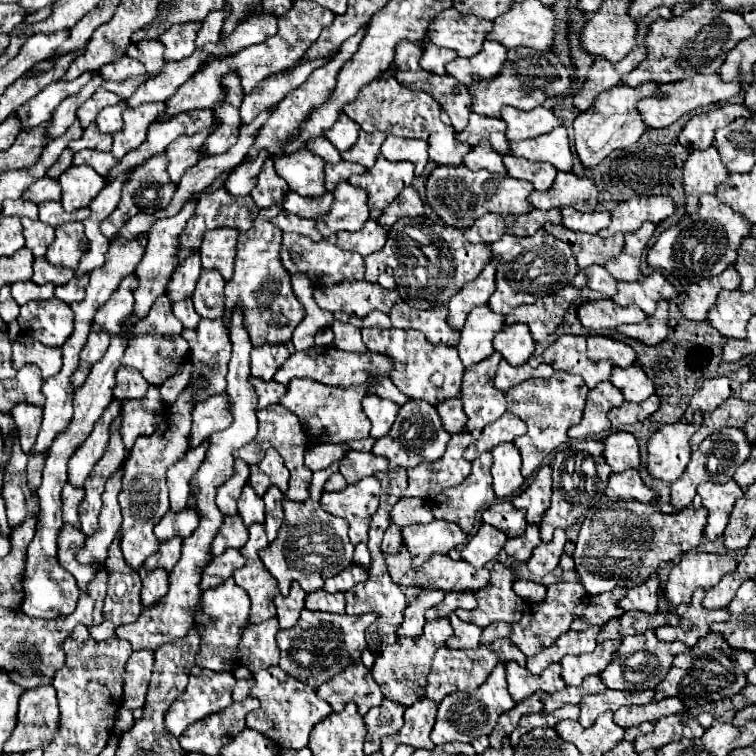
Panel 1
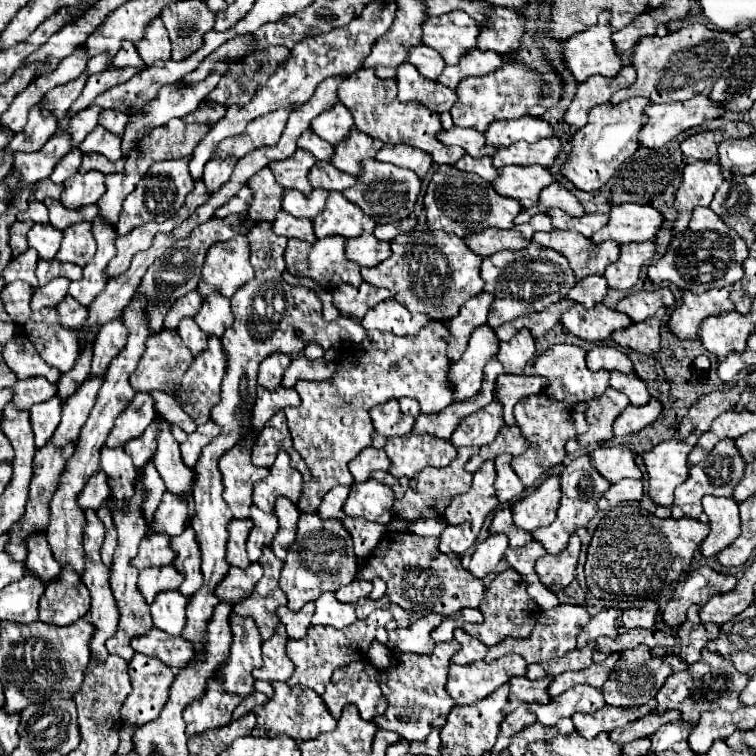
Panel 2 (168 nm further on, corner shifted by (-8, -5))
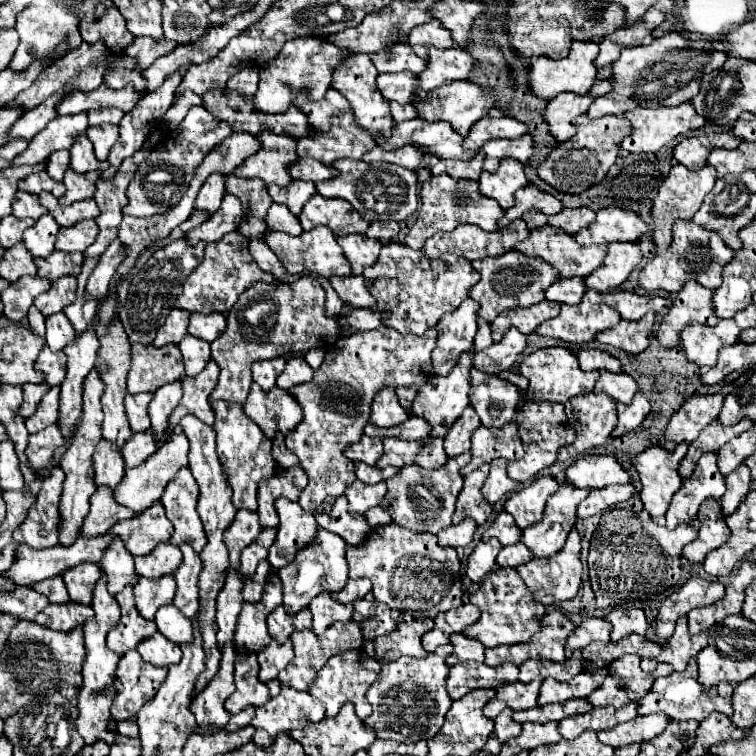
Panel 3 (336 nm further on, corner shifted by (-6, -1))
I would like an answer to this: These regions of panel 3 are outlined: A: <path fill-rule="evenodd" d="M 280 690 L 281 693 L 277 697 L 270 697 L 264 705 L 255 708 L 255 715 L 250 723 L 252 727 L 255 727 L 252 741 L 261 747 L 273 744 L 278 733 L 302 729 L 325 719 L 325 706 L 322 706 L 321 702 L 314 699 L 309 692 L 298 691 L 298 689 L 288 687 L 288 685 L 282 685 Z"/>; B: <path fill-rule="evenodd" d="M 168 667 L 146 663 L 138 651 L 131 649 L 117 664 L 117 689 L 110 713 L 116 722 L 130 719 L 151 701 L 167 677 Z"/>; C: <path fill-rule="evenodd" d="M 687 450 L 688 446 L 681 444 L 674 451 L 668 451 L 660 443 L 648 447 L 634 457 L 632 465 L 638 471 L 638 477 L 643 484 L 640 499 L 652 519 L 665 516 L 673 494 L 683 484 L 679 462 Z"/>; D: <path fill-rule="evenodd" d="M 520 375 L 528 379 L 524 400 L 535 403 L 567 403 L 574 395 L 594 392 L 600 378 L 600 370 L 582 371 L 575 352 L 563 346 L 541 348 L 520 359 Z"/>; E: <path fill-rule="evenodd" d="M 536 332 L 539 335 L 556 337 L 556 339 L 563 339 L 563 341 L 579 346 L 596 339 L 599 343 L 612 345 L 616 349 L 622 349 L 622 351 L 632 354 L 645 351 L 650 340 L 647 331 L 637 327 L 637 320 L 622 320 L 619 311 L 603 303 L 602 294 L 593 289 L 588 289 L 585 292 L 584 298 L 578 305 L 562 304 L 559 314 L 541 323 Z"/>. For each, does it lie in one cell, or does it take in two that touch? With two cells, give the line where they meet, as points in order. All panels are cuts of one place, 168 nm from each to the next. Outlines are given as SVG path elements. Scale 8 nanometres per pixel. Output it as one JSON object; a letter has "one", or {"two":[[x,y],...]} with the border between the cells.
{"A":"one","B":"one","C":"one","D":"one","E":{"two":[[621,319],[617,324],[601,330],[595,338]]}}

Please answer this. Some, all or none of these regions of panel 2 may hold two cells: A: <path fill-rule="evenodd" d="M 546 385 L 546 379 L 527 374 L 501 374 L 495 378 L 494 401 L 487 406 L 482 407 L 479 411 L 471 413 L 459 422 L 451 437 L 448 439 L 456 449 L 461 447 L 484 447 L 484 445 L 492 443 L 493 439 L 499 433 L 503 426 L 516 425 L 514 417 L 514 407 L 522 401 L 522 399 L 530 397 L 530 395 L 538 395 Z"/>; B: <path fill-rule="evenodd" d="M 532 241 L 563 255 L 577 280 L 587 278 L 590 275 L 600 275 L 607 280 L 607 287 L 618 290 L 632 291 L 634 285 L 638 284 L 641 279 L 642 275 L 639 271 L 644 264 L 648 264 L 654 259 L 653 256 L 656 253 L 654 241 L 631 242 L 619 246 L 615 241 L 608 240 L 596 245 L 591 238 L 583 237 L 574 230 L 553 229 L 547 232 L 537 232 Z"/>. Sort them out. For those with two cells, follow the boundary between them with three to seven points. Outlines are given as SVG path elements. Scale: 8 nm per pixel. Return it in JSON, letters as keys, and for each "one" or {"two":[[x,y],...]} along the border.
{"A":{"two":[[494,398],[501,406],[504,425]]},"B":{"two":[[620,246],[618,257],[605,268],[604,275]]}}

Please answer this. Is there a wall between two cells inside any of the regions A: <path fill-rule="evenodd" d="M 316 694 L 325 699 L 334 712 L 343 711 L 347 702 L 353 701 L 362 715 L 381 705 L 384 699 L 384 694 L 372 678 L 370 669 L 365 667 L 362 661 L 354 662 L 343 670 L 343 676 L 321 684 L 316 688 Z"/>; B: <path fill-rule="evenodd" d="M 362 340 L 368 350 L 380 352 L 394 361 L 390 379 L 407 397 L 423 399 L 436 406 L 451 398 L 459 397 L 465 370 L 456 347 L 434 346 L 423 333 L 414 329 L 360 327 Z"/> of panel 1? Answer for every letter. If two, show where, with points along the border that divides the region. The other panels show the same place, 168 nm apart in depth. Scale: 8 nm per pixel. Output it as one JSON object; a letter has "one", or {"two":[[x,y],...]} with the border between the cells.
{"A":"one","B":"one"}

